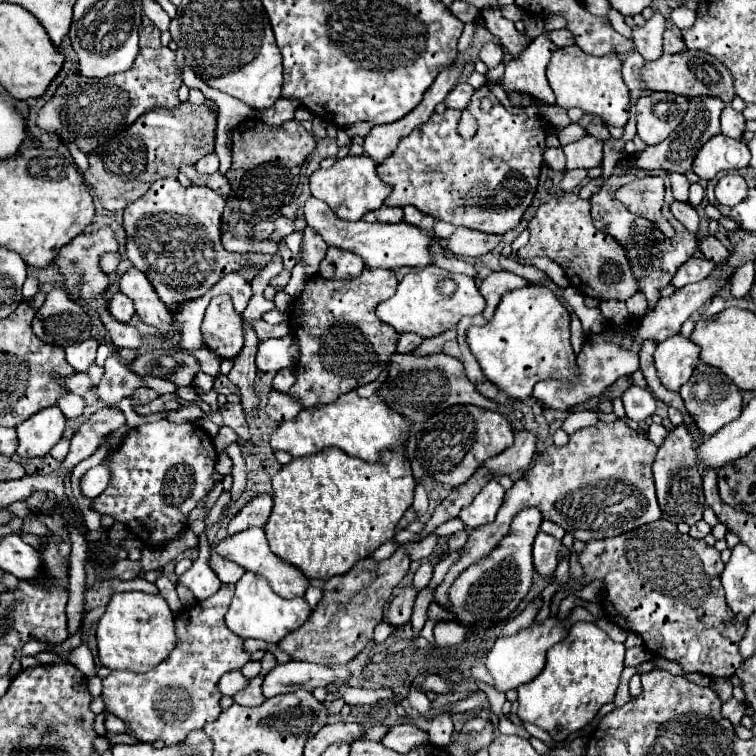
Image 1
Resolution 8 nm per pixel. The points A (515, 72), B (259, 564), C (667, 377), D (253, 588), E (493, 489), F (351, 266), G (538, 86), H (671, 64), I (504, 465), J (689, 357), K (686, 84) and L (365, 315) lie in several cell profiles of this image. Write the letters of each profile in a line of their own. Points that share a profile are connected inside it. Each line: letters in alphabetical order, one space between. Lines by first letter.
A G
B
C J
D
E
F
H K
I
L

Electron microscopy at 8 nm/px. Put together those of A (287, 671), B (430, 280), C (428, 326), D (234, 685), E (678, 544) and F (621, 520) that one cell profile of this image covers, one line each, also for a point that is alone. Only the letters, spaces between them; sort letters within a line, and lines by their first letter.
A
B C
D
E
F

